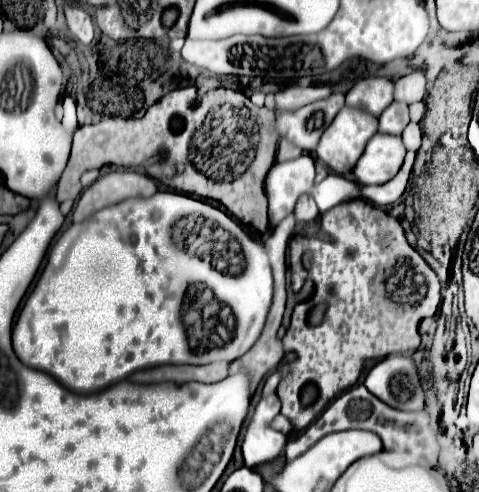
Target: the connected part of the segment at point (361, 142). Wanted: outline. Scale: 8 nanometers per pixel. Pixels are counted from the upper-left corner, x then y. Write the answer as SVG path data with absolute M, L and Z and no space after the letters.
M341 108L341 112L335 116L335 120L331 122L331 126L323 132L315 156L335 174L349 174L353 170L353 164L357 164L361 152L365 150L365 144L369 142L369 138L377 132L377 118L369 116L365 110L361 108Z

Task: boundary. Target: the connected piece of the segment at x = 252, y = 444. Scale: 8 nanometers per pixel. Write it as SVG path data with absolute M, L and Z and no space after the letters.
M263 396L259 400L259 406L255 406L241 444L245 466L253 468L257 464L275 460L285 450L287 436L271 428L271 422L279 414L279 408L281 404L277 396Z

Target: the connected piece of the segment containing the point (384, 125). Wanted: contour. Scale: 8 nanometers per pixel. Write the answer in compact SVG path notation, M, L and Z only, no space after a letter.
M393 102L379 116L381 134L401 134L407 124L409 124L409 110L407 110L407 104L401 104L401 102Z

